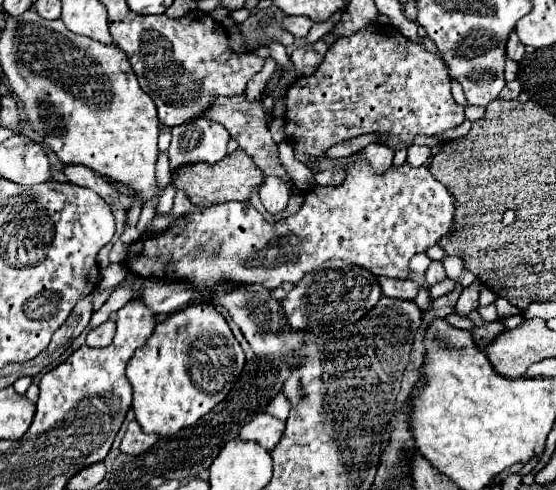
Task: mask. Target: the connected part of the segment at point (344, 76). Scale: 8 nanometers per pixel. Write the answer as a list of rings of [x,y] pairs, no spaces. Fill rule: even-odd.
[[[367,25],[351,37],[341,37],[327,51],[319,69],[309,77],[299,77],[287,89],[285,95],[285,135],[293,143],[295,159],[311,167],[315,159],[325,157],[327,149],[355,139],[359,135],[375,133],[379,143],[393,147],[393,151],[409,149],[415,135],[439,135],[447,129],[453,129],[463,123],[463,107],[455,103],[451,95],[451,79],[447,75],[445,63],[435,53],[423,49],[401,35],[393,25]]]

